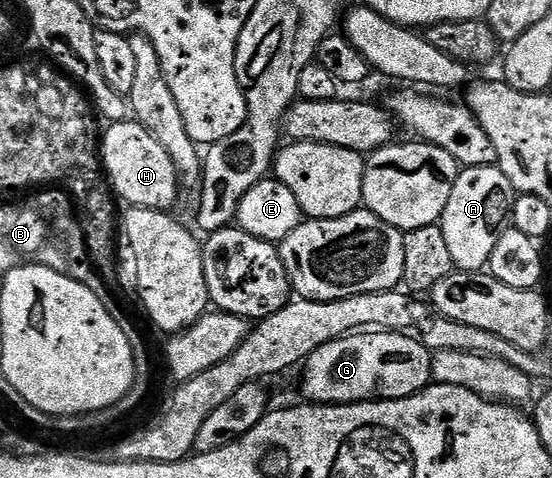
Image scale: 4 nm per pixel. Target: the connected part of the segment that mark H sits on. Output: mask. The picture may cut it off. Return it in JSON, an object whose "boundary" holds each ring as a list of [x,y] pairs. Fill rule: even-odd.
{"boundary":[[[136,120],[115,122],[108,129],[100,139],[99,149],[112,193],[120,201],[122,198],[129,202],[125,204],[130,207],[172,211],[177,202],[179,175],[167,148],[163,148],[163,144],[159,144],[159,140],[155,140],[155,136]]]}

